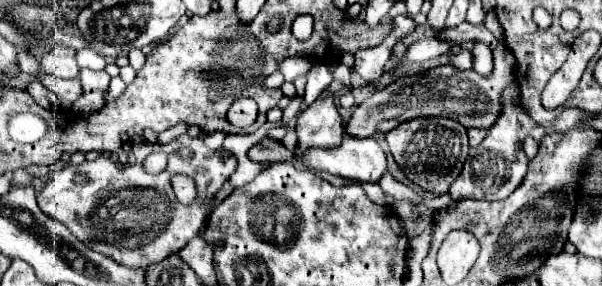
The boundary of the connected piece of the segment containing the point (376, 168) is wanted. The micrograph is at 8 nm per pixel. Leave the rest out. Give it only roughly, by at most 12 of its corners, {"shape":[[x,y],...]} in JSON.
{"shape":[[346,134],[332,152],[298,154],[304,168],[378,182],[386,154],[374,138]]}

